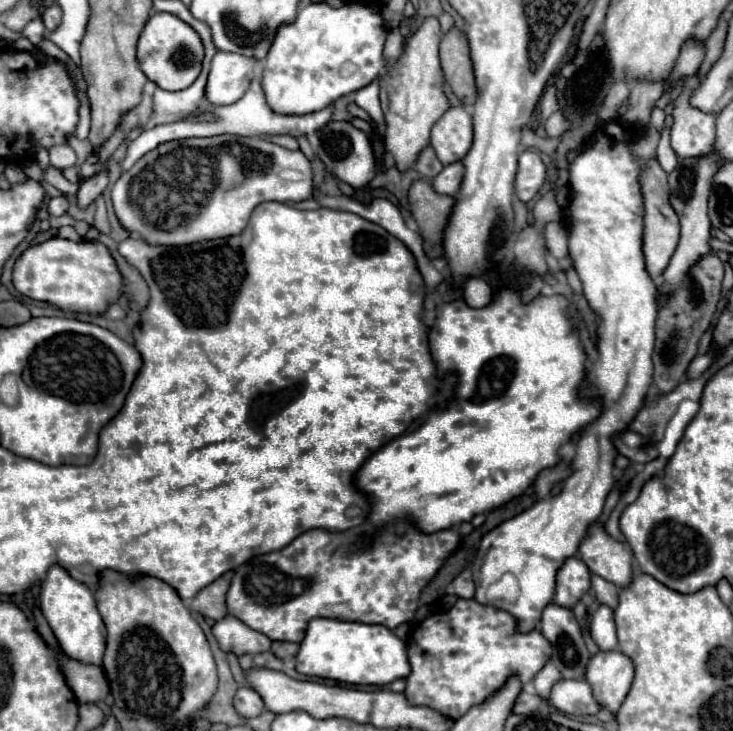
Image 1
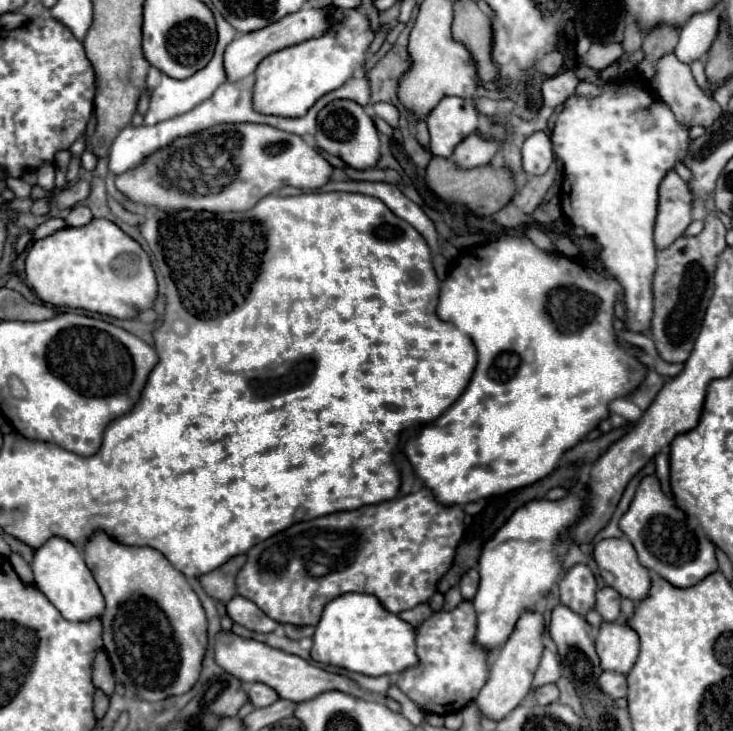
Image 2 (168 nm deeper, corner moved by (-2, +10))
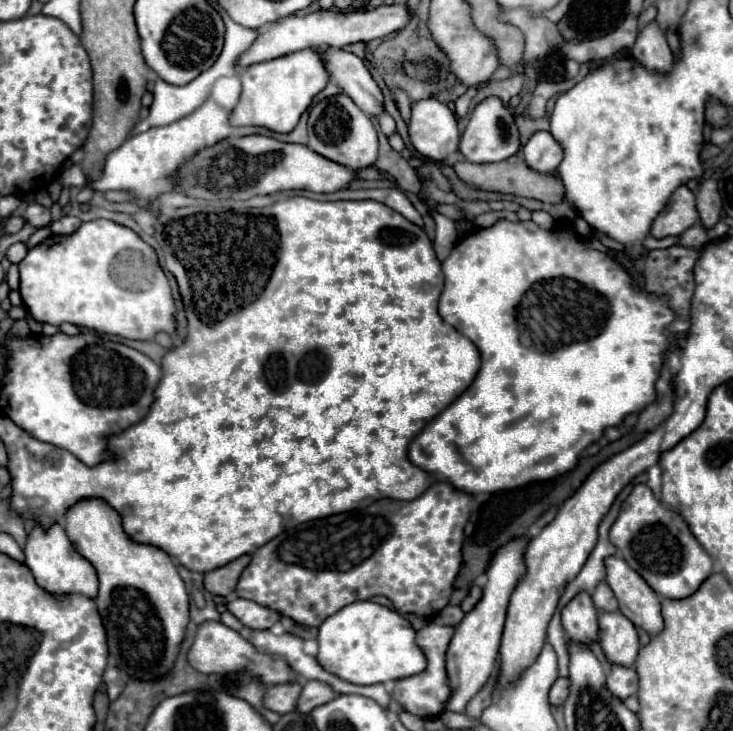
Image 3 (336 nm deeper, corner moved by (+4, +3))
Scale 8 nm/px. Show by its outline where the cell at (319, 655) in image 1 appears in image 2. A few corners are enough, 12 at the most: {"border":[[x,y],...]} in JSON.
{"border":[[369,594],[323,608],[311,658],[367,676],[417,664],[415,628]]}

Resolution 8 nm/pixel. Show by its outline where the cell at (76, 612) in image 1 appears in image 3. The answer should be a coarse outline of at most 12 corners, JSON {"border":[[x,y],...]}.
{"border":[[59,523],[31,529],[25,565],[53,595],[97,595],[95,567]]}

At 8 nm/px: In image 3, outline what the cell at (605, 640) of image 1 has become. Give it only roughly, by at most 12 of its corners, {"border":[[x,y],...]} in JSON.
{"border":[[605,581],[597,585],[593,603],[601,611],[615,611],[611,587]]}

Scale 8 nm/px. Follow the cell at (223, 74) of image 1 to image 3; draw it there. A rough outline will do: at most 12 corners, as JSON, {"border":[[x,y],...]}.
{"border":[[407,5],[317,11],[259,31],[239,65],[401,31]]}

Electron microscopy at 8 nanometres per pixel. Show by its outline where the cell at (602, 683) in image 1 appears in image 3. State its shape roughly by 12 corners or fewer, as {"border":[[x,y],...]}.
{"border":[[621,611],[599,613],[599,645],[631,667],[639,633]]}

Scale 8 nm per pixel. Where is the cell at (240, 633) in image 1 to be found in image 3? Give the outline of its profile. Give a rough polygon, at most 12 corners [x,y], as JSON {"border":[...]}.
{"border":[[235,599],[227,609],[251,629],[269,629],[279,611],[249,599]]}

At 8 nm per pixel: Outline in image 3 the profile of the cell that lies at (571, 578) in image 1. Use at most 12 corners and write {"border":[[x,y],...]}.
{"border":[[589,593],[563,609],[563,629],[573,643],[599,639],[597,609]]}

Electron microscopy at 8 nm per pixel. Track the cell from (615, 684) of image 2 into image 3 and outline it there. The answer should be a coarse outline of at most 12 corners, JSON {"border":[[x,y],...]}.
{"border":[[613,665],[607,687],[619,699],[637,693],[633,667]]}

